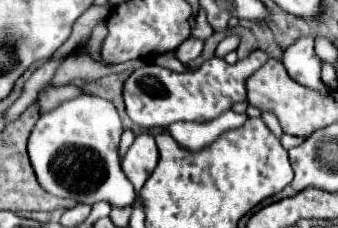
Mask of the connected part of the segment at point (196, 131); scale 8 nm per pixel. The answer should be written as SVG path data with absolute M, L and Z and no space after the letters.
M227 111L209 123L183 123L183 121L173 123L169 127L169 133L181 146L196 152L215 143L215 139L219 135L223 135L225 131L235 129L237 125L243 125L245 119L247 119L245 115L239 115L235 111Z

